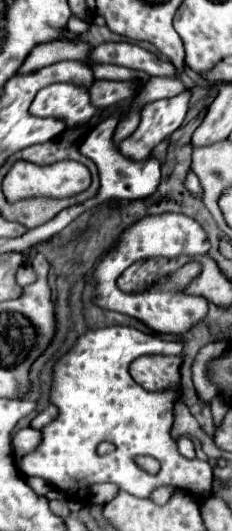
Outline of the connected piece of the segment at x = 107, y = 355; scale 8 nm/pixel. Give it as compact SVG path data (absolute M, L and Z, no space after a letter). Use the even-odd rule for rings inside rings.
M110 327L100 331L88 331L84 337L78 339L78 343L72 347L68 355L64 355L58 365L54 367L54 385L50 399L60 409L60 417L46 425L42 429L42 443L40 447L22 457L22 473L26 477L42 477L48 483L52 483L58 491L66 493L70 501L86 501L90 493L88 485L92 483L116 483L122 491L128 491L134 497L150 497L150 493L160 485L178 485L182 489L188 489L199 496L209 496L212 489L213 470L206 461L194 458L193 461L182 457L178 453L176 441L170 437L172 427L172 407L176 403L174 391L162 391L162 393L150 393L142 389L136 381L132 381L128 365L140 357L140 355L179 355L182 353L182 344L173 341L165 341L154 337L150 333L122 333L122 327ZM100 441L110 441L116 445L118 451L98 457L96 447ZM136 455L152 455L160 461L162 469L158 475L148 475L142 471L136 463ZM74 481L74 489L78 491L66 491L66 483Z

